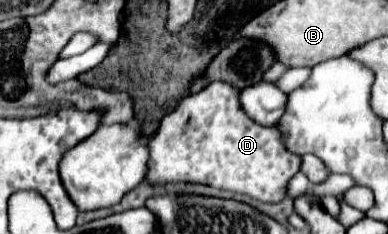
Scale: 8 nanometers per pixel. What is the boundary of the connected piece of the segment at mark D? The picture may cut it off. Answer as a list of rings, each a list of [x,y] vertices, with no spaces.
[[[221,81],[207,85],[197,95],[183,97],[177,107],[161,119],[161,125],[149,139],[147,149],[149,161],[145,181],[151,187],[163,187],[167,183],[201,183],[215,189],[243,193],[265,203],[277,203],[285,199],[285,185],[301,165],[301,157],[289,153],[283,147],[277,127],[261,127],[253,123],[239,107],[239,89]]]

